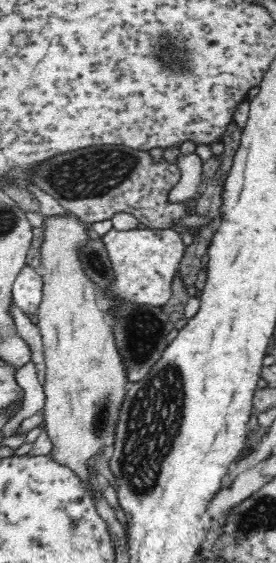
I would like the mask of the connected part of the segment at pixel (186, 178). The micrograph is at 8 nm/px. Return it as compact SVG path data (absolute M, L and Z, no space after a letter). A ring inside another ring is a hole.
M196 153L177 158L180 168L180 180L168 194L168 203L183 203L192 200L194 194L200 192L200 176L202 176L202 162Z

